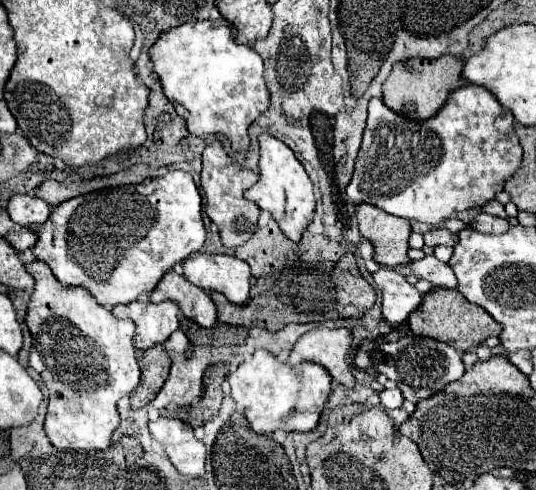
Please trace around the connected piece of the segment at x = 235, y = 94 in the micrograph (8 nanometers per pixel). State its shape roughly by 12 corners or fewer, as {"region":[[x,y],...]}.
{"region":[[225,21],[149,51],[193,137],[247,151],[269,107],[259,53]]}

